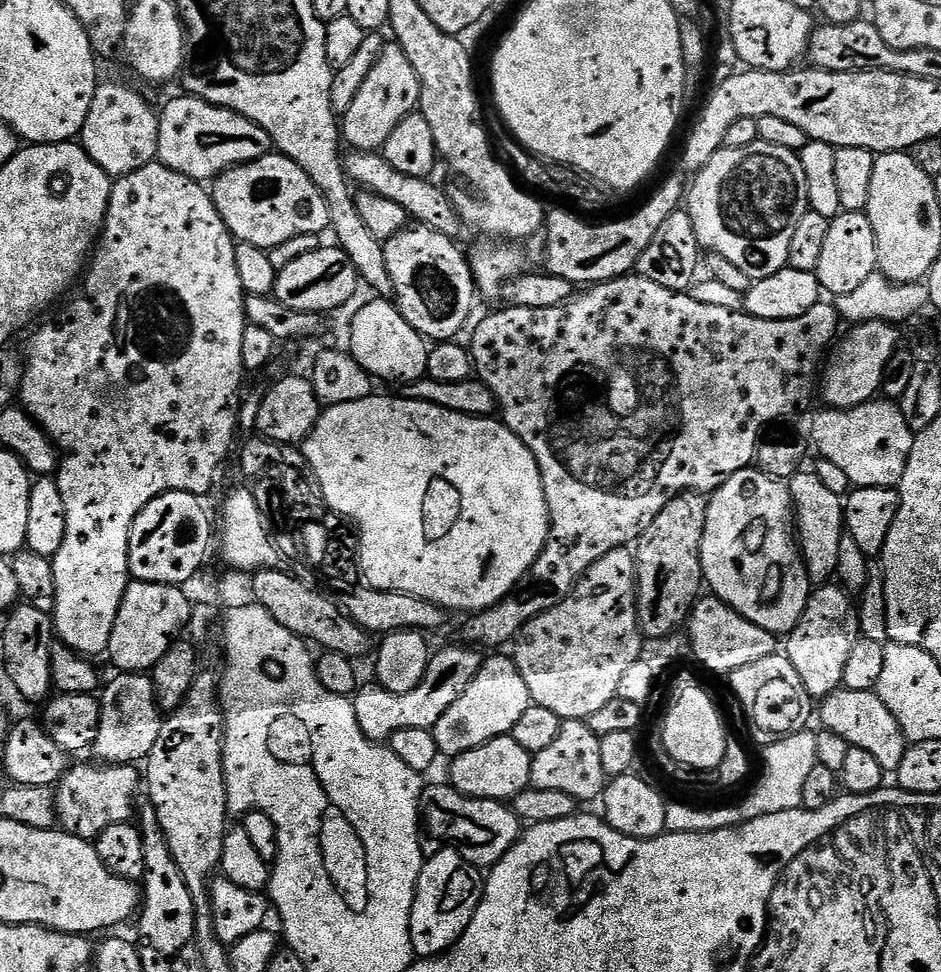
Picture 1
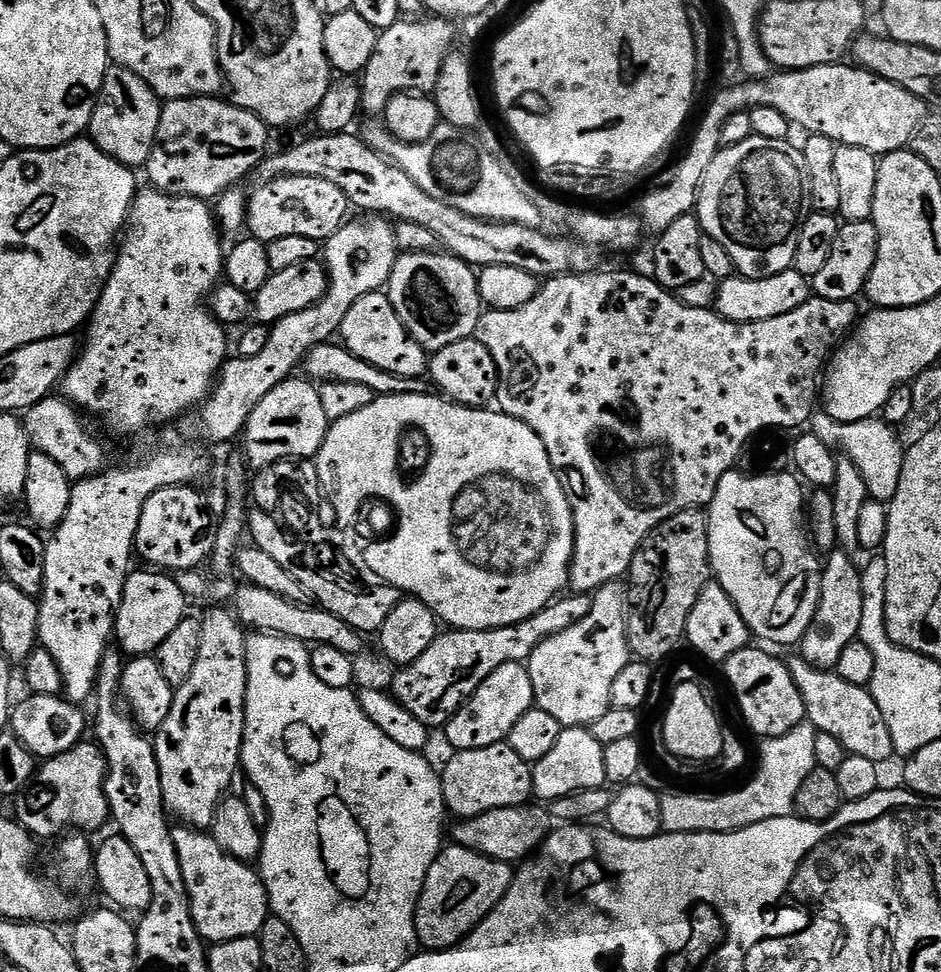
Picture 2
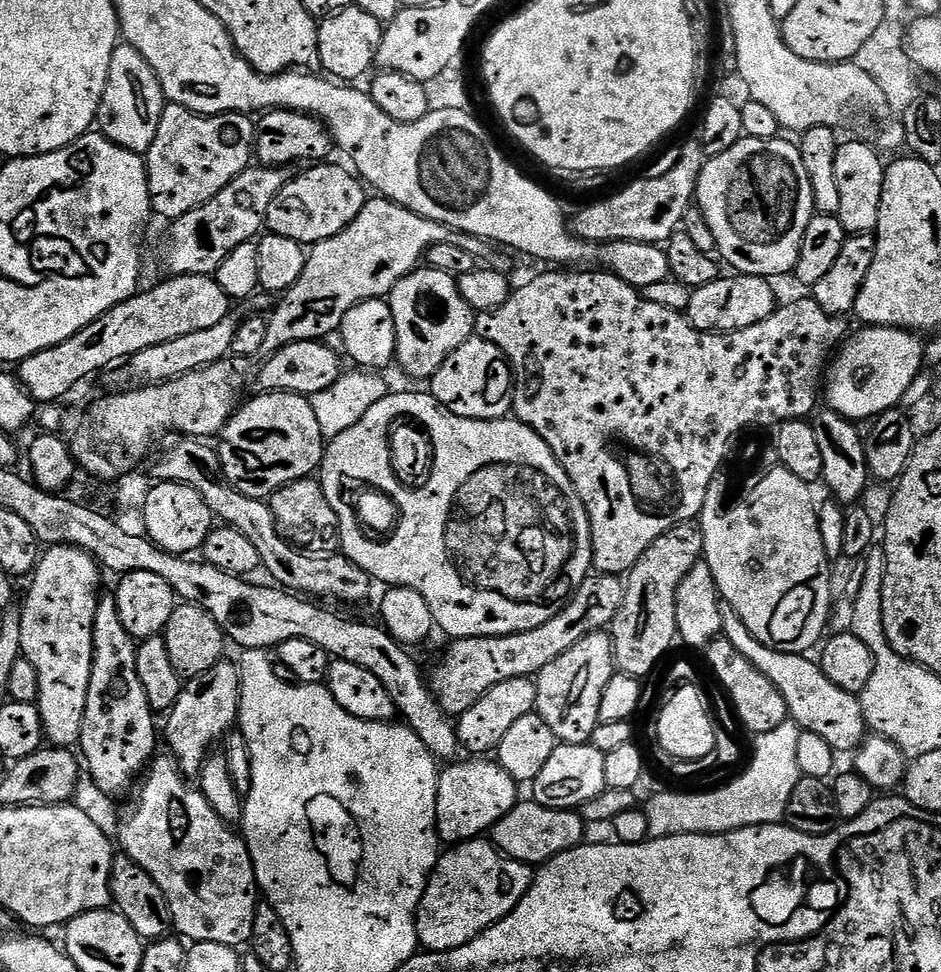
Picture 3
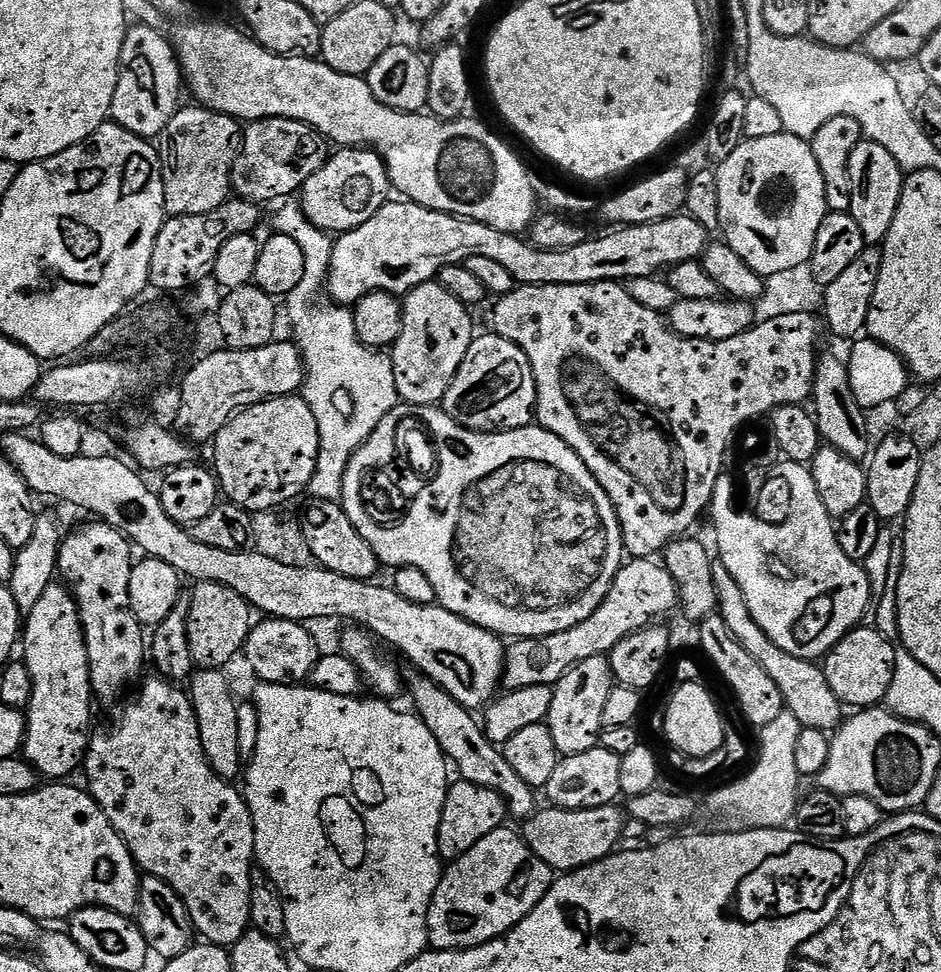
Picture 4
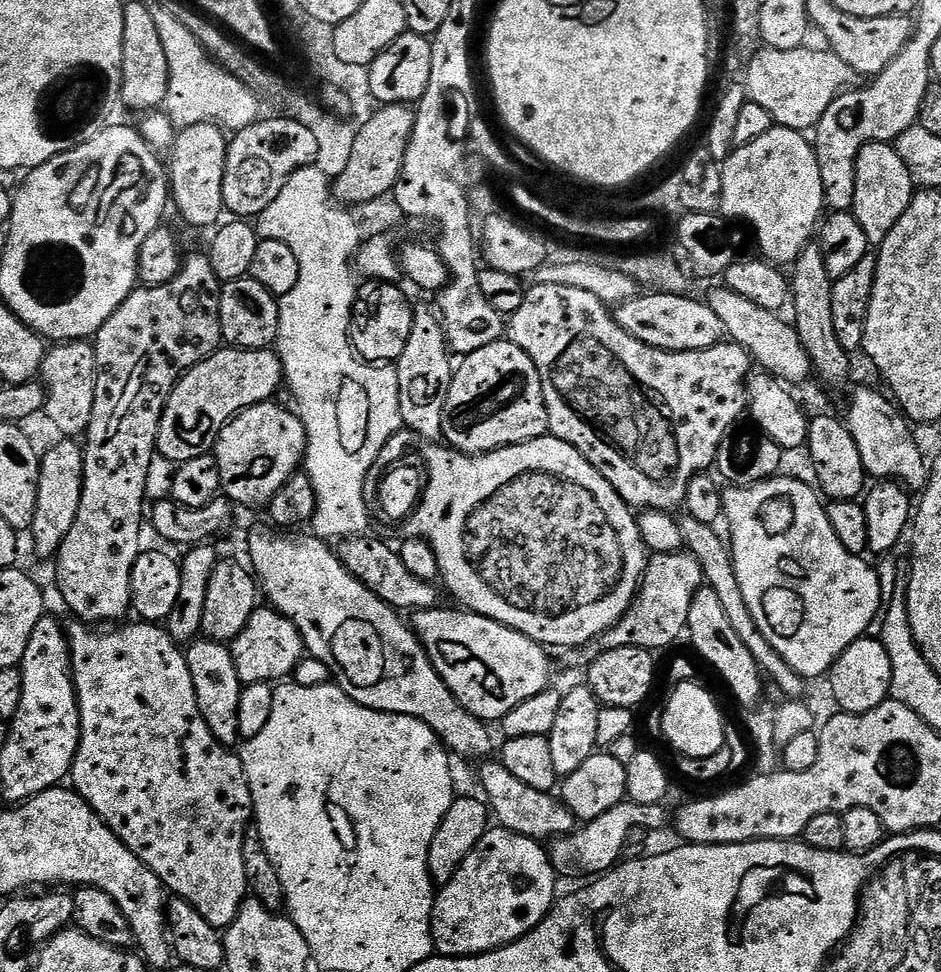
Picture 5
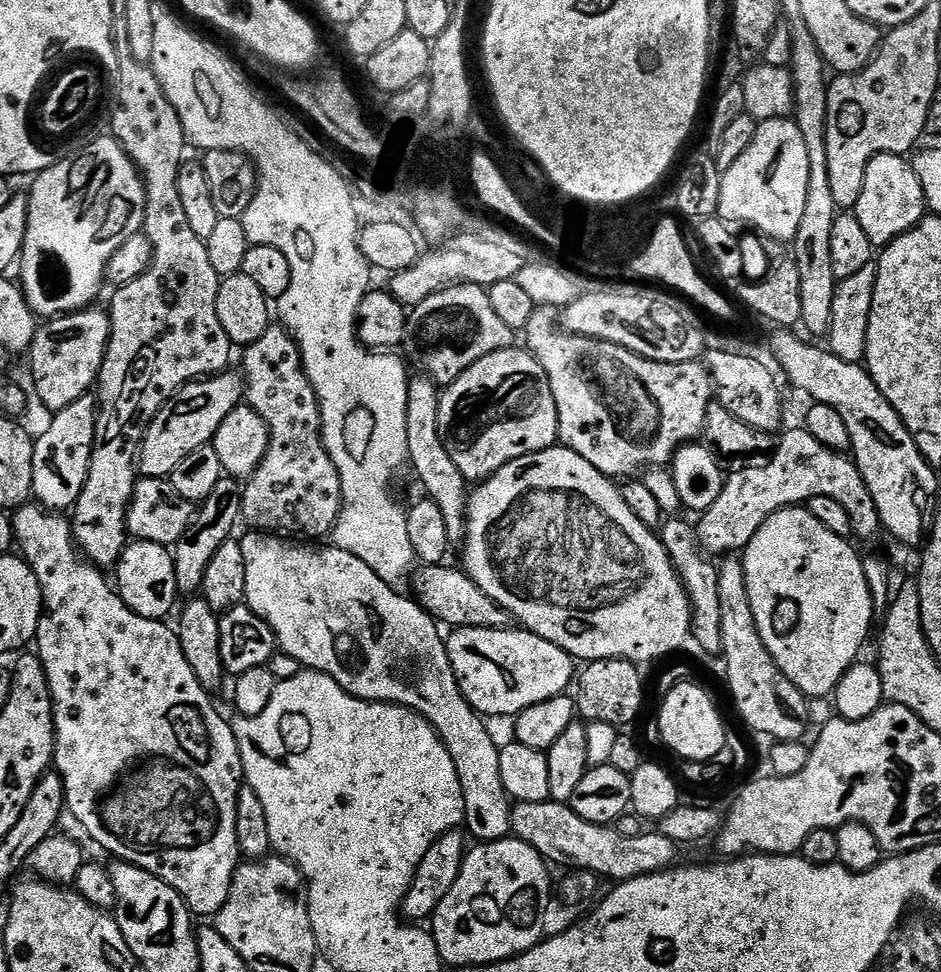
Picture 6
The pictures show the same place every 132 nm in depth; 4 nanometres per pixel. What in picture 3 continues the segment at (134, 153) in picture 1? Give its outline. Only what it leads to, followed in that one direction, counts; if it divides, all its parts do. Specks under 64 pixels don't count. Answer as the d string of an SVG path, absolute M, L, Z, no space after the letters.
M127 42L117 44L112 55L104 97L100 103L99 131L123 148L141 154L147 153L158 134L165 107L166 97L150 62Z

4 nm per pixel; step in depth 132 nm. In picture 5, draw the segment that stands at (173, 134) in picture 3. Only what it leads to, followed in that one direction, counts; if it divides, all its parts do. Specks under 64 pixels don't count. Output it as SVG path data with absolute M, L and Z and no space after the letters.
M195 124L189 128L181 128L176 133L176 140L170 145L172 152L172 164L167 165L166 171L170 181L170 200L180 211L180 216L188 224L193 224L196 228L208 228L221 223L226 209L222 198L222 182L226 174L226 154L228 153L229 137L225 129L218 124Z

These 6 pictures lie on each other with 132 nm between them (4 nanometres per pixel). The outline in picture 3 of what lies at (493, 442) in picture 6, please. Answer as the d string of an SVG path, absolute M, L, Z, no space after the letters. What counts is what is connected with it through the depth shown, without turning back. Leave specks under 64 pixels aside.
M483 338L467 340L430 377L430 395L455 416L471 420L502 420L514 408L514 369L494 342Z

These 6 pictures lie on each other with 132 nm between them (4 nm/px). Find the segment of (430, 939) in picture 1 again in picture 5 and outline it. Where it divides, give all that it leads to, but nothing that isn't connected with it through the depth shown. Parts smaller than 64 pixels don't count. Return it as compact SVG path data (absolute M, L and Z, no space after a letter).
M489 827L487 834L478 842L478 846L474 846L474 850L470 850L470 854L460 863L458 870L450 878L450 882L435 893L436 904L432 907L432 943L435 951L441 956L481 956L484 952L493 952L495 948L500 948L503 944L512 944L530 930L534 930L534 926L538 926L538 922L546 919L548 911L558 899L556 883L558 883L556 871L552 860L548 857L545 845L541 841L531 840L522 834L514 834L508 828Z

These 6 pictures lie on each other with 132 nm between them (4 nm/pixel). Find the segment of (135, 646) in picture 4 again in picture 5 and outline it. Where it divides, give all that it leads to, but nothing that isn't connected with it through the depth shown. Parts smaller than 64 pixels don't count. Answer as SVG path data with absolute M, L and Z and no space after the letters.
M207 255L192 256L183 261L180 273L170 282L166 282L162 286L137 287L126 298L126 302L122 302L122 306L118 306L118 310L114 310L114 314L110 314L110 318L104 325L96 331L94 337L94 347L96 350L96 375L98 382L94 386L94 414L90 414L90 426L86 433L86 439L83 441L84 450L84 489L82 490L82 498L78 506L78 518L74 518L74 526L70 526L70 534L66 534L66 542L62 542L60 551L55 557L56 564L56 584L60 587L60 596L64 599L64 604L73 612L77 621L93 626L104 626L109 622L120 622L125 619L124 616L130 612L132 608L132 567L134 562L142 551L140 545L140 523L146 520L146 504L144 508L144 495L148 492L148 475L152 472L152 456L157 455L156 439L160 433L160 423L162 422L162 414L164 408L168 404L170 394L176 389L176 383L185 372L190 371L195 364L200 364L207 358L212 356L221 347L222 337L220 334L220 289L222 287L221 280L216 277L212 269L212 263L209 262Z

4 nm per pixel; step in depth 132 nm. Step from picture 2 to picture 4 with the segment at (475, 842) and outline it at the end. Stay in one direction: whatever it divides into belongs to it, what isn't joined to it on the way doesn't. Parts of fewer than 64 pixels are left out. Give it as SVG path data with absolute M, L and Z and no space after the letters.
M616 804L582 810L544 806L523 821L522 835L530 850L534 850L534 854L538 854L538 858L542 858L542 862L546 862L553 873L573 872L617 851L626 819L625 813L621 809L620 813L618 809Z

